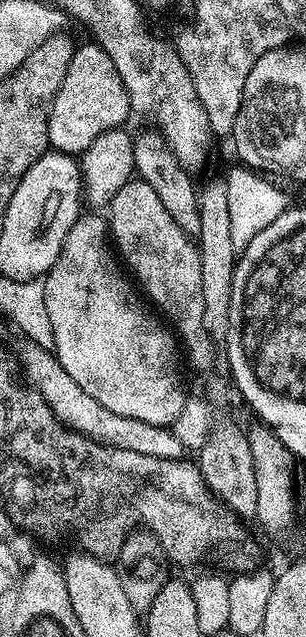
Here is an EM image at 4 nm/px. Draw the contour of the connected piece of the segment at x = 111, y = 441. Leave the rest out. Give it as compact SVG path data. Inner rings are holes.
M32 350L28 362L26 358L26 374L27 370L27 379L66 427L88 436L96 443L118 450L134 450L134 454L150 454L150 458L180 460L185 455L186 450L172 433L171 427L150 426L150 422L138 422L138 418L126 418L122 414L114 414L114 410L106 410L106 406L90 398L90 394L86 394L86 390L82 390L82 386L78 386L78 382L74 382L74 378L70 378L70 374L66 374L66 370L62 370L62 366L47 353Z

